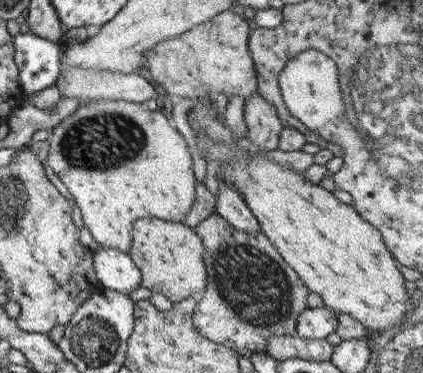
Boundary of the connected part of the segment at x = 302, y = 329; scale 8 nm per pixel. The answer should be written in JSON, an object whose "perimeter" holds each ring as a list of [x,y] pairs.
{"perimeter":[[[326,306],[306,308],[296,317],[295,336],[316,340],[327,337],[336,328],[338,322],[332,309]]]}

